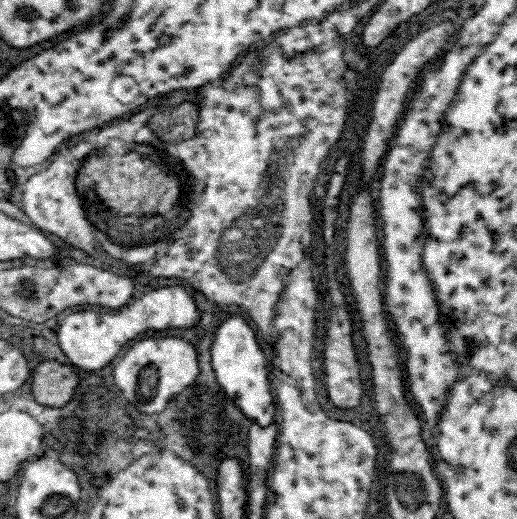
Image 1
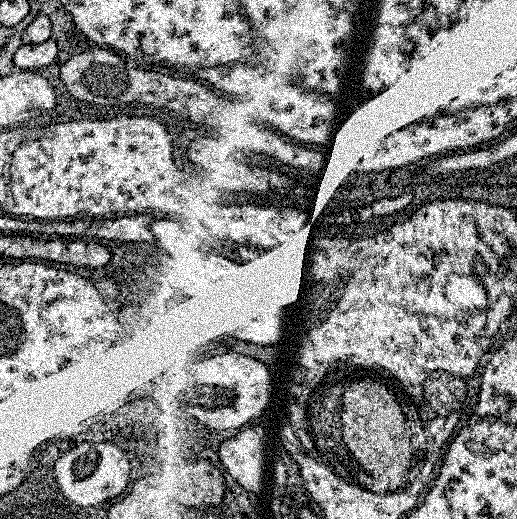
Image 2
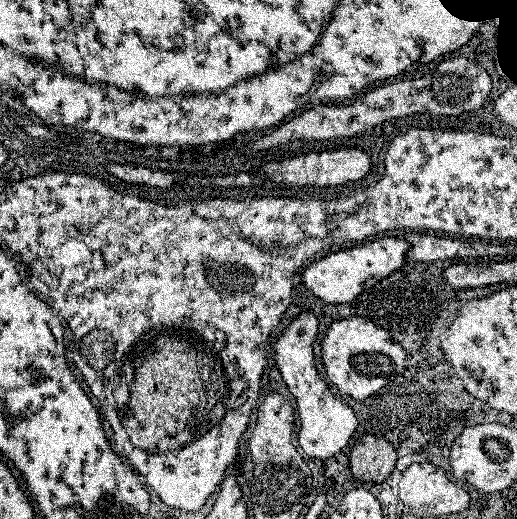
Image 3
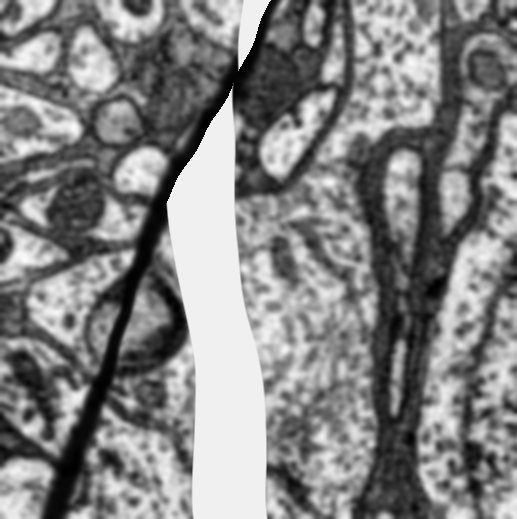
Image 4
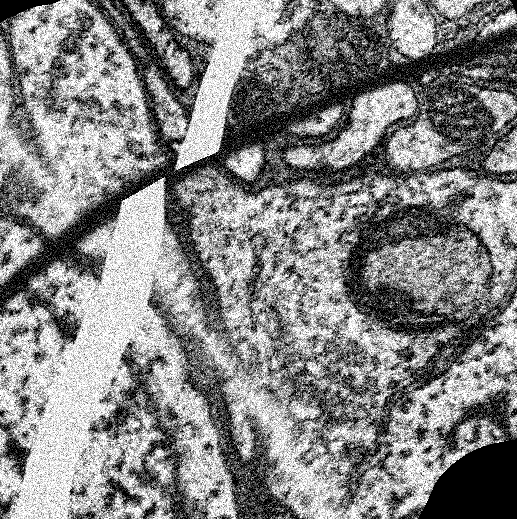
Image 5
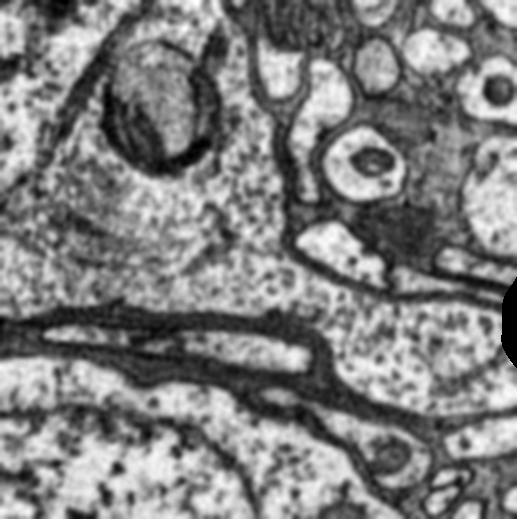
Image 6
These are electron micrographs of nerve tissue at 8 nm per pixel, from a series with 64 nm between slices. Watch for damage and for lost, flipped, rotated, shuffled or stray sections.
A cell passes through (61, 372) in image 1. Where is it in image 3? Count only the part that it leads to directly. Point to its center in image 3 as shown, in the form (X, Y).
(372, 459)

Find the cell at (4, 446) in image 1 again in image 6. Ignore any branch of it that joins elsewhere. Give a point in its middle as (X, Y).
(430, 51)

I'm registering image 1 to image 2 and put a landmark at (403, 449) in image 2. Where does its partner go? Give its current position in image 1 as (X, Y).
(116, 160)

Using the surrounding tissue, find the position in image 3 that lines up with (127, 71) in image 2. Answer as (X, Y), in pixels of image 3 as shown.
(433, 80)

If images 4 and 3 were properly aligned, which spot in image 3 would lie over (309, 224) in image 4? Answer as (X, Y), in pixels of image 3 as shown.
(272, 249)

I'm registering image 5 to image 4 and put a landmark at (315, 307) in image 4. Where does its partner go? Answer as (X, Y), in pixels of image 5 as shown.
(283, 304)

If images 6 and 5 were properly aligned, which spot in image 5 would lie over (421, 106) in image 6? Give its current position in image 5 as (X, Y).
(364, 54)

